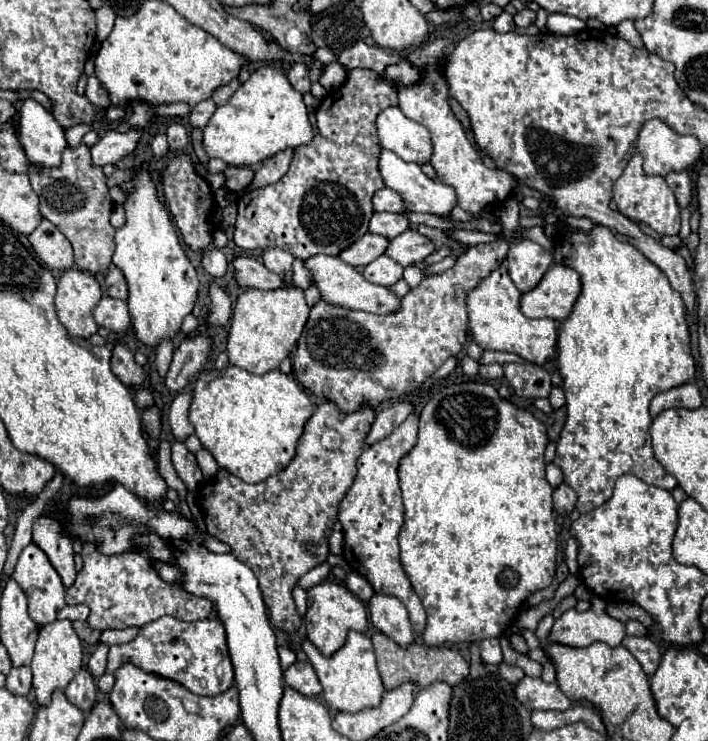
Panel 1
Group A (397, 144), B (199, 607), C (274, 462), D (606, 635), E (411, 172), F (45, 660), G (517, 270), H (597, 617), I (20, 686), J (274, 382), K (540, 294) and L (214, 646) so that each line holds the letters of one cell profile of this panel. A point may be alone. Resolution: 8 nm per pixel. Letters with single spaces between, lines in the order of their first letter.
A
B
C J
D H
E
F
G
I
K
L

